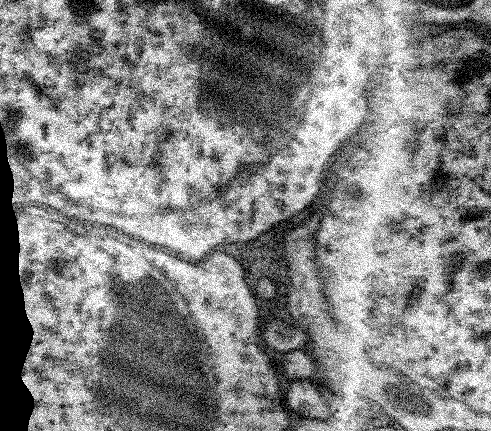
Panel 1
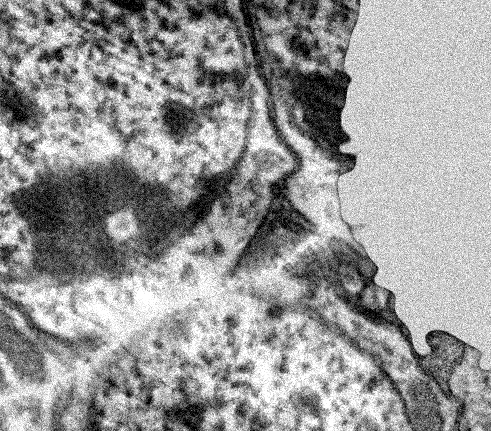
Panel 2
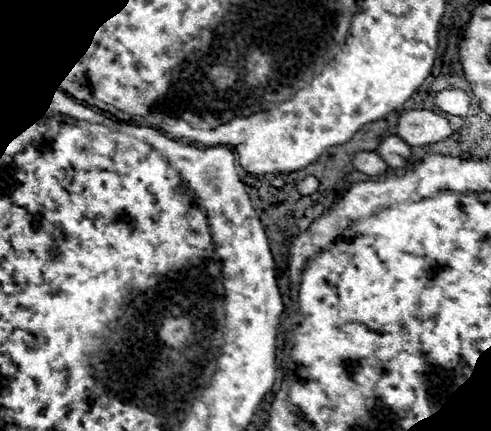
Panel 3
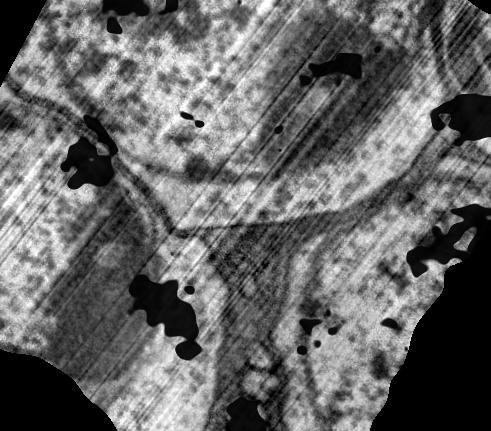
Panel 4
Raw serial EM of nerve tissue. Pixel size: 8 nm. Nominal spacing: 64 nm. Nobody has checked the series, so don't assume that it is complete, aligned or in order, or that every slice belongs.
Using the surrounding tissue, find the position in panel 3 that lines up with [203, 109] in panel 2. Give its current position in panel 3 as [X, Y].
[133, 195]

